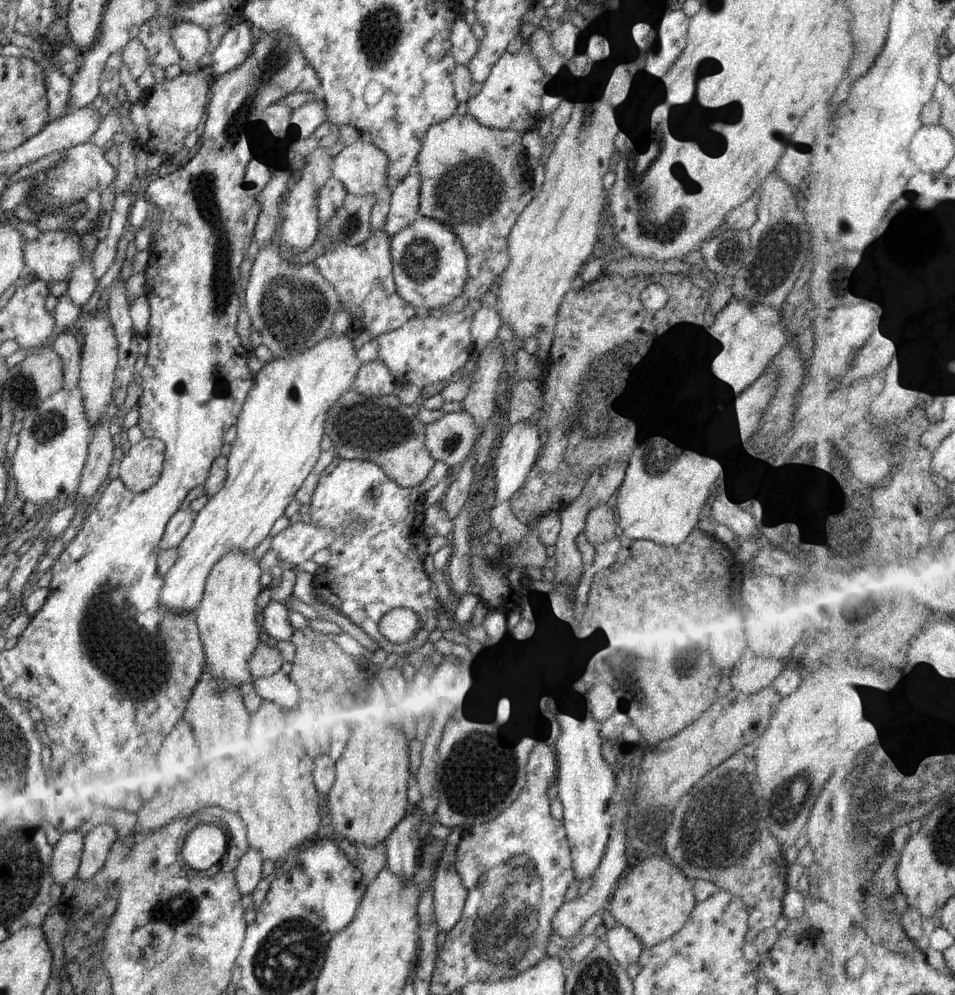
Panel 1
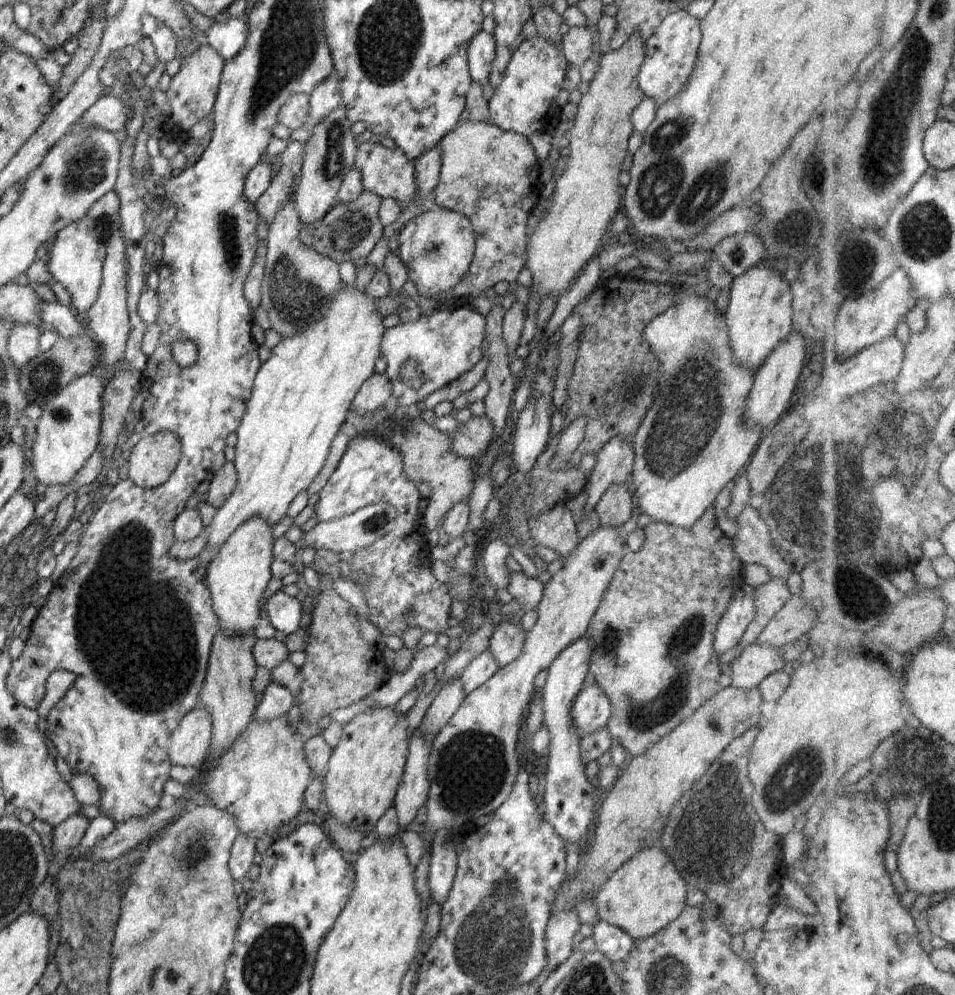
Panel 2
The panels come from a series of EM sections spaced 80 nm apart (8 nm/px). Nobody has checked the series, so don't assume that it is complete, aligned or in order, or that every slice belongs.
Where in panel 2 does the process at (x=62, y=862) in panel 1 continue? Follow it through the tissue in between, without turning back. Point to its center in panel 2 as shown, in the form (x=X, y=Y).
(x=67, y=837)

